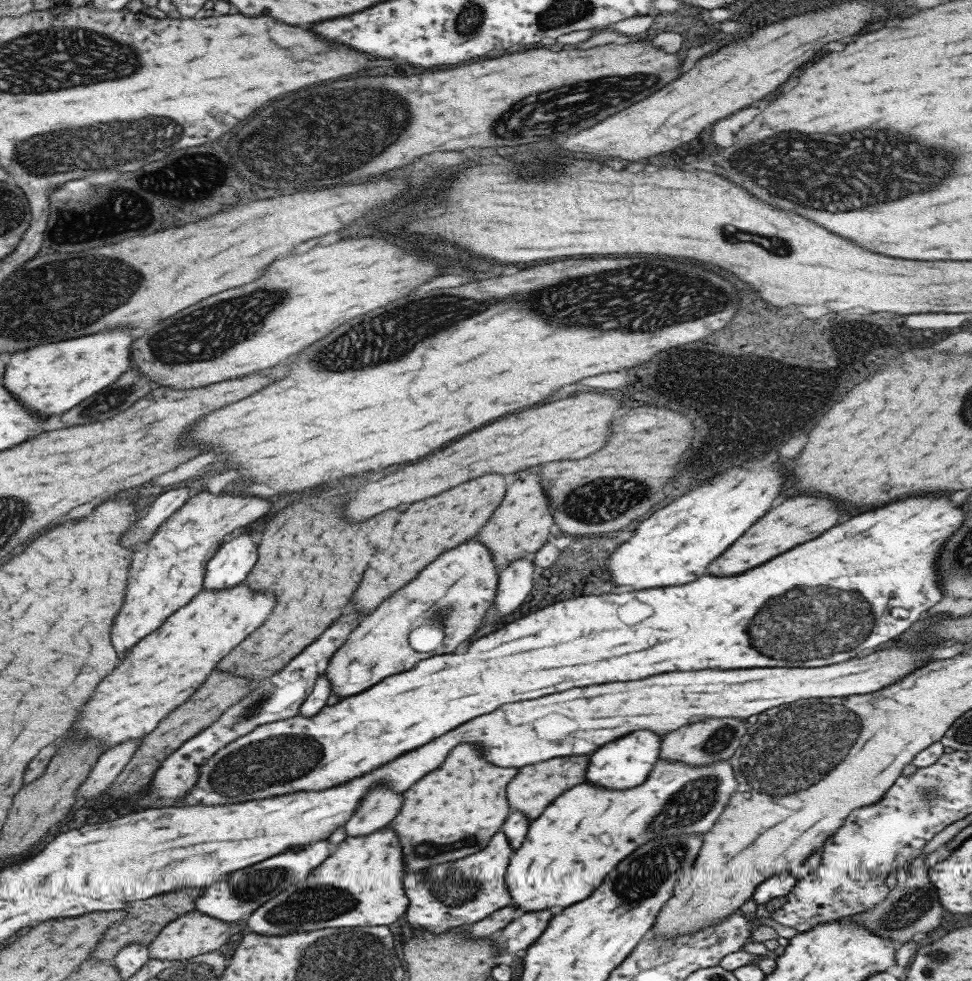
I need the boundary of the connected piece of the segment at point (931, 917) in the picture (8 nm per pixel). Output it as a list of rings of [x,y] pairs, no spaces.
[[[913,862],[909,870],[899,869],[895,875],[895,886],[890,889],[887,896],[870,910],[859,912],[856,921],[873,934],[891,939],[899,946],[917,936],[925,936],[923,932],[935,928],[941,922],[943,910],[935,894],[936,888],[930,883],[928,872],[925,872],[925,865]]]

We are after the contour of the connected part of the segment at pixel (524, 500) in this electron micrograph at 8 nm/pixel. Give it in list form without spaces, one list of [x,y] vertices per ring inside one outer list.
[[[529,468],[513,474],[513,482],[507,486],[503,504],[491,513],[488,521],[478,530],[475,538],[482,542],[491,553],[493,566],[497,571],[503,570],[509,562],[519,557],[531,556],[542,544],[547,543],[549,526],[554,523],[549,510],[549,501],[544,492],[541,494],[539,472]]]

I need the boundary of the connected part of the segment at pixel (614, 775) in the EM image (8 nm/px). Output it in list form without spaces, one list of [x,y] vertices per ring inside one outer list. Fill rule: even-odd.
[[[639,730],[635,734],[627,734],[619,740],[607,742],[599,750],[595,750],[589,758],[585,778],[587,778],[587,782],[601,786],[601,788],[607,788],[607,790],[609,788],[611,790],[633,788],[645,780],[653,762],[657,760],[657,754],[659,754],[659,736],[651,734],[649,730]]]

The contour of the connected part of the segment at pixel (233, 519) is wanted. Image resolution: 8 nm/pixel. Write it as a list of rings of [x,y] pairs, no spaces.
[[[199,492],[171,514],[147,540],[147,546],[137,550],[131,558],[131,590],[127,590],[127,602],[123,602],[123,610],[119,610],[119,618],[115,618],[115,630],[111,630],[111,642],[115,642],[119,656],[195,597],[201,591],[206,563],[221,542],[247,530],[241,526],[261,518],[269,506],[269,502],[253,496],[239,498],[239,494],[215,496]]]

